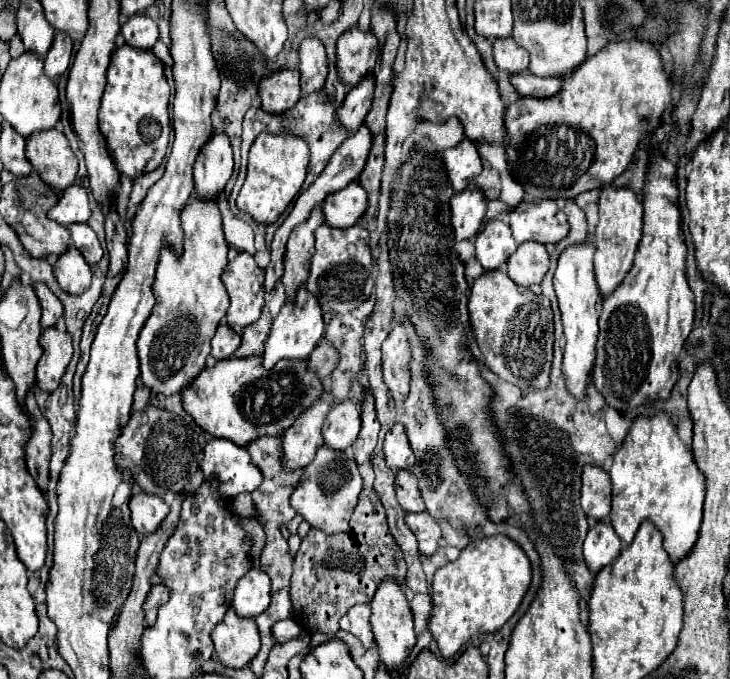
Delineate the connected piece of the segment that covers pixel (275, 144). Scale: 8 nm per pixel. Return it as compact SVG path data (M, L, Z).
M262 132L252 148L248 158L248 174L244 186L236 198L238 210L250 214L256 222L276 222L278 216L288 208L292 198L300 192L308 166L308 144L294 134L270 134Z

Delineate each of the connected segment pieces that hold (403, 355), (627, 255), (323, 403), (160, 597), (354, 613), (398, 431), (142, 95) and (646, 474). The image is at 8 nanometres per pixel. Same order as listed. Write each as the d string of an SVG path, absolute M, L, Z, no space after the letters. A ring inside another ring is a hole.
M396 322L390 336L382 344L382 368L384 382L396 402L404 402L410 388L410 370L412 350L408 344L408 334L404 322Z
M602 188L600 200L600 220L596 228L596 256L594 270L600 294L610 296L624 280L624 276L634 266L634 256L642 238L642 202L630 188Z
M324 392L298 420L284 432L284 466L302 468L308 466L316 450L324 444L322 424L332 408L332 394Z
M156 584L150 594L148 594L148 600L144 604L144 612L146 612L146 624L152 626L154 620L156 620L156 612L162 604L166 604L170 600L170 590L166 584Z
M356 604L340 618L340 628L358 636L366 648L374 646L370 616L372 616L370 604Z
M394 424L392 430L386 434L384 438L384 458L388 468L392 468L394 472L398 470L408 470L414 464L414 452L408 444L406 432L402 428L402 424Z
M136 14L128 18L120 32L126 38L126 44L112 52L112 62L106 74L108 82L100 108L100 132L108 142L116 168L130 178L138 178L156 170L166 156L170 138L170 88L162 70L162 62L150 50L158 42L158 24L146 14Z
M658 410L654 416L636 416L612 460L610 524L616 534L624 544L630 544L638 526L644 520L652 520L664 536L664 548L672 562L680 560L680 556L692 548L700 530L706 478L696 466L694 450L678 436L678 428L668 412Z

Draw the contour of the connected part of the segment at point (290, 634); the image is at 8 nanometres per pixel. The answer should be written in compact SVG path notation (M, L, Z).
M288 618L288 620L282 620L282 622L276 622L276 624L274 624L272 636L274 636L276 644L284 644L284 642L288 642L290 638L296 638L300 632L302 632L300 624L296 624L292 618Z

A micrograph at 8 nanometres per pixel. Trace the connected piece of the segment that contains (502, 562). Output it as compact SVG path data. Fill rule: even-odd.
M494 534L488 538L480 538L470 542L460 556L454 562L448 562L446 566L442 566L432 580L432 616L430 616L430 624L428 630L432 632L432 636L436 638L440 652L444 658L452 658L474 634L484 634L484 632L496 632L500 630L510 618L512 614L518 610L524 594L528 592L532 582L532 564L528 560L528 556L524 554L524 550L506 534Z

